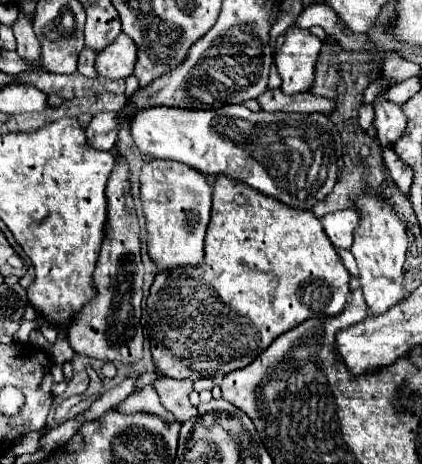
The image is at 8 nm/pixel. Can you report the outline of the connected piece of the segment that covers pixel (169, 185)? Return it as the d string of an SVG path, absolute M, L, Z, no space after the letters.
M150 160L140 172L140 198L146 216L148 254L158 270L202 264L204 234L212 206L212 188L206 176L182 162Z

